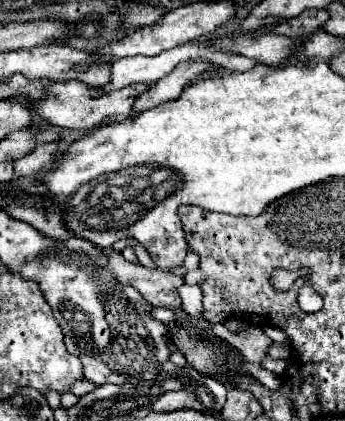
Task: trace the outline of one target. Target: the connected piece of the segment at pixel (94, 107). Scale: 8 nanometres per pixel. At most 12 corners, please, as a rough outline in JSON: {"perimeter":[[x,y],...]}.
{"perimeter":[[81,81],[47,85],[35,111],[51,125],[95,129],[129,117],[149,85],[89,97]]}

